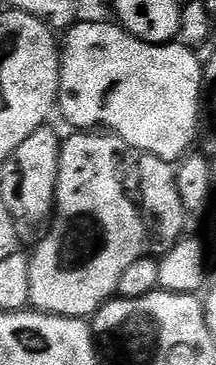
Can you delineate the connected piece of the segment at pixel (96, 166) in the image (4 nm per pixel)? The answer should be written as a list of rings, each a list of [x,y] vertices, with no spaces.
[[[78,130],[74,136],[66,136],[62,142],[62,153],[60,154],[60,170],[58,171],[58,181],[56,182],[56,194],[54,195],[54,214],[52,217],[52,225],[54,224],[54,260],[37,260],[31,259],[30,262],[30,304],[37,311],[48,312],[52,316],[73,316],[75,318],[90,318],[94,313],[111,299],[118,291],[118,283],[124,274],[124,270],[128,270],[128,266],[132,266],[132,262],[136,262],[142,255],[146,244],[146,228],[142,225],[144,221],[143,213],[140,211],[139,205],[136,203],[135,197],[126,193],[126,184],[122,181],[121,172],[126,172],[135,167],[136,153],[118,136],[113,134],[99,134],[94,130]]]

